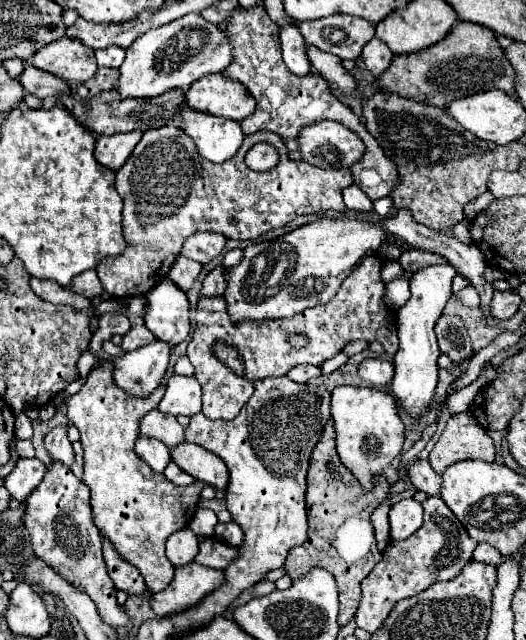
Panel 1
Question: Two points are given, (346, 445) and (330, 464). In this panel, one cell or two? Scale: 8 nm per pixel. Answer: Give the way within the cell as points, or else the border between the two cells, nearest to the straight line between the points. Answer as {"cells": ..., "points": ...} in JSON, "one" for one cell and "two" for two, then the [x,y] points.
{"cells":"two","points":[[332,419],[335,429],[337,454],[341,462],[353,473],[357,482],[361,485],[362,491],[372,491],[383,475]]}

